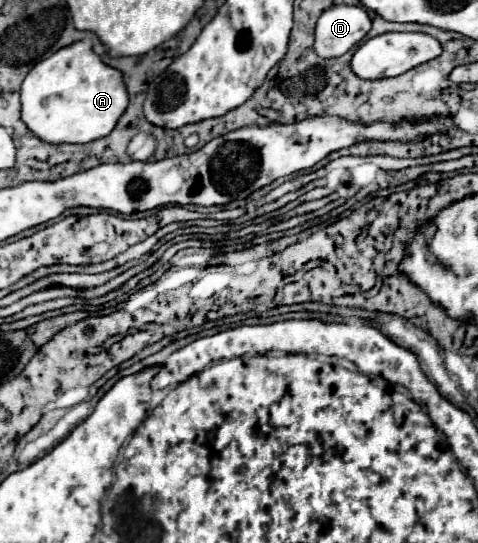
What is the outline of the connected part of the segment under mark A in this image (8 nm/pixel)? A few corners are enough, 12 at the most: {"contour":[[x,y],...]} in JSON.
{"contour":[[90,41],[36,63],[22,121],[44,143],[106,137],[128,105]]}

